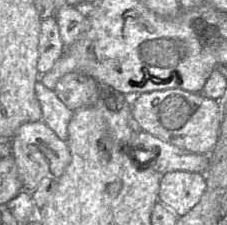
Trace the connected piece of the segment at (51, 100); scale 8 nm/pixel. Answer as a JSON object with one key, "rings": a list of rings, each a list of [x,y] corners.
{"rings":[[[39,79],[35,83],[35,94],[40,102],[42,121],[66,142],[73,111],[60,100],[54,90],[47,88]]]}

